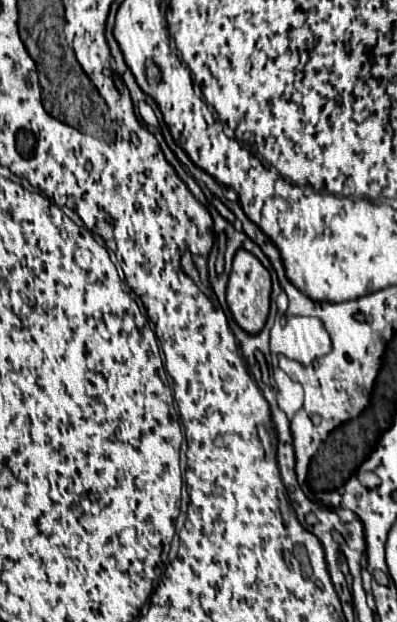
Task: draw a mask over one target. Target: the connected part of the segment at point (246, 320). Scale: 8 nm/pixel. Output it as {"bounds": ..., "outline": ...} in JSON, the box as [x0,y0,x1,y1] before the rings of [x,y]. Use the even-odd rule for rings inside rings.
{"bounds":[227,250,271,334],"outline":[[[237,250],[233,258],[233,268],[229,274],[227,284],[227,306],[235,318],[235,322],[247,332],[247,334],[259,334],[267,322],[269,316],[269,304],[271,304],[271,274],[269,270],[247,250]]]}

